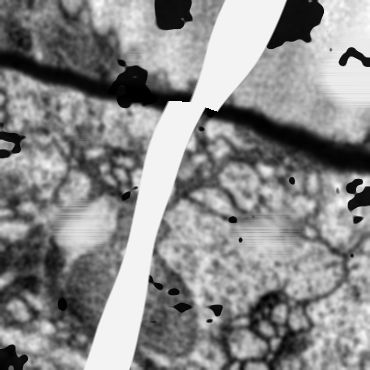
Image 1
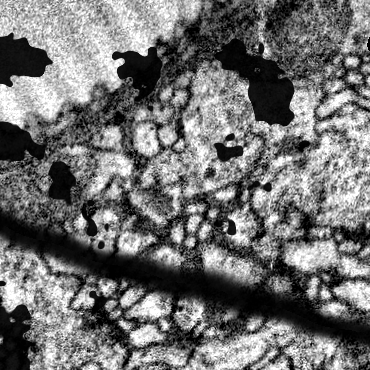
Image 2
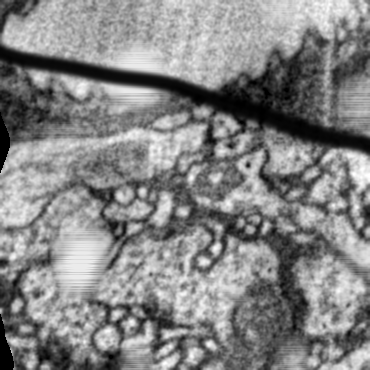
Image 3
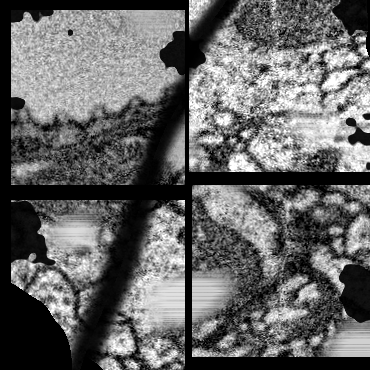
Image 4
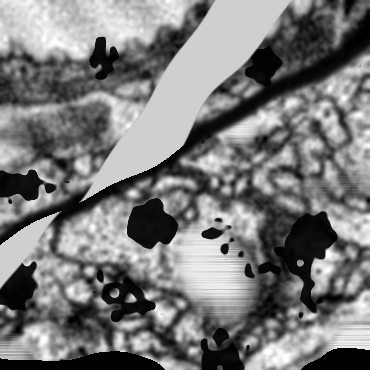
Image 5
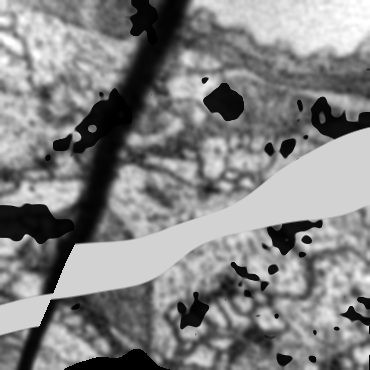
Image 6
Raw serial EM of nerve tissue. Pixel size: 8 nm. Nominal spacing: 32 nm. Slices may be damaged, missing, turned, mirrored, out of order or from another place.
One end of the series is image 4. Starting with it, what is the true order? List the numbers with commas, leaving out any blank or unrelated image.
4, 1, 2, 6, 5, 3

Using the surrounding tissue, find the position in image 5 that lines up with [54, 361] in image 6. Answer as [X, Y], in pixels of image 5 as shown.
[292, 369]

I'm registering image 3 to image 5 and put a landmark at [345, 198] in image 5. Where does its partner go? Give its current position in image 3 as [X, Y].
[367, 231]

